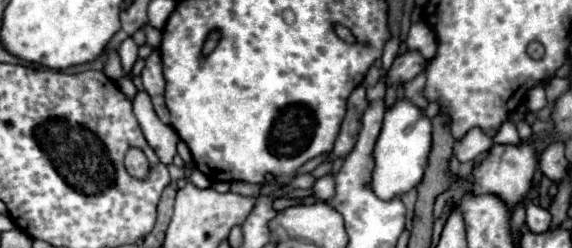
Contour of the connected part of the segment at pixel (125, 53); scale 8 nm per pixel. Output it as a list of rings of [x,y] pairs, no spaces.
[[[132,38],[124,40],[122,46],[120,46],[120,50],[118,50],[118,54],[120,54],[120,60],[122,60],[124,72],[130,72],[130,68],[134,66],[134,62],[138,58],[138,46],[134,44],[134,40]]]

